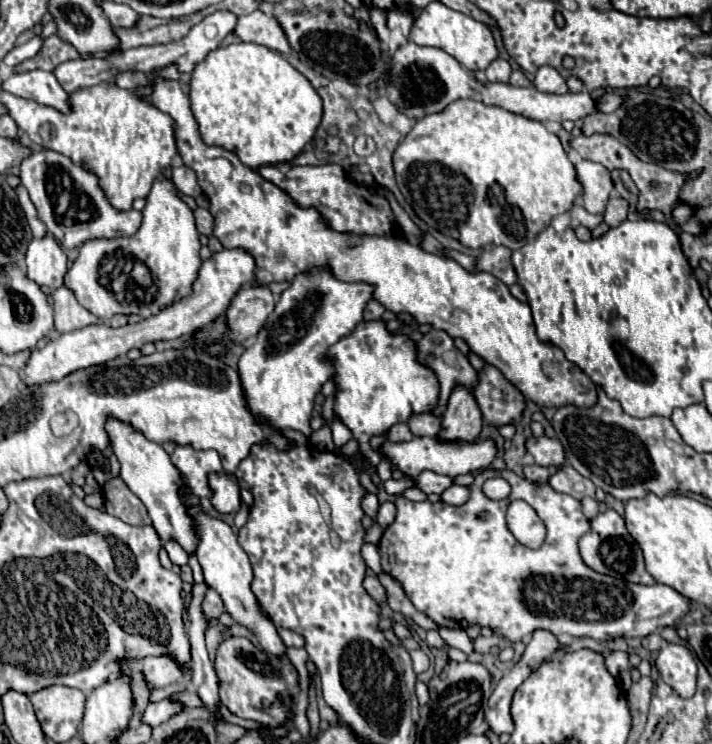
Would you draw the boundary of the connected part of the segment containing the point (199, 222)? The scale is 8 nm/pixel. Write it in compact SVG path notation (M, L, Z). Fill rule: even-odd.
M197 208L197 210L193 210L193 216L195 216L195 226L197 226L199 234L211 236L213 234L213 216L211 216L211 212L205 210L205 208Z

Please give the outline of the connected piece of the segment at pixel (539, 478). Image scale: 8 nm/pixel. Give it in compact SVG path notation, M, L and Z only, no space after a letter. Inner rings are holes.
M539 464L525 466L523 474L525 474L525 478L529 478L533 482L547 482L549 480L549 470L545 466L539 466Z

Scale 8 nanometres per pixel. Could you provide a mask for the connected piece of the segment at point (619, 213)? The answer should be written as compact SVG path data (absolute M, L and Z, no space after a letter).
M617 196L609 198L609 202L607 202L607 206L605 206L603 222L613 228L613 226L621 224L623 220L627 220L627 200L617 198Z

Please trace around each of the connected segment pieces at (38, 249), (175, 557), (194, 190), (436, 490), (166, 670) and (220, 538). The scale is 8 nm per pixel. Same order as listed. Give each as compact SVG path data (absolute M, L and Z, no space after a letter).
M45 236L41 240L31 240L27 248L27 276L39 286L59 288L63 286L63 276L67 274L67 256L63 248Z
M169 540L169 544L165 544L165 550L169 552L169 558L173 564L177 566L183 566L187 564L187 556L185 556L185 550L175 542L175 540Z
M175 166L171 180L173 180L173 184L175 184L183 194L189 194L189 196L193 196L193 198L201 196L201 188L199 188L199 184L197 184L197 176L195 176L195 172L193 172L191 168L187 168L187 166Z
M421 472L421 476L417 476L415 482L417 488L421 488L425 494L443 494L449 486L453 486L455 478L437 472Z
M161 654L161 656L147 656L141 660L143 674L151 688L163 688L173 682L177 682L183 676L181 666L175 662L173 656Z
M187 488L185 490L185 502L189 504L189 514L195 518L195 528L197 528L197 534L199 534L199 548L197 548L197 560L203 568L203 576L205 576L205 582L209 588L213 588L223 604L225 604L225 612L241 626L245 626L247 630L251 630L259 642L259 646L267 652L267 654L273 654L275 658L279 660L287 660L287 654L285 654L285 644L283 640L279 638L277 634L277 628L273 626L273 622L263 614L253 590L251 590L251 580L253 580L253 572L251 572L251 564L249 564L249 558L245 556L243 548L239 546L237 542L237 536L233 534L233 530L217 520L217 518L211 518L207 516L203 510L201 510L201 504L199 504L199 498L193 496L193 492Z

